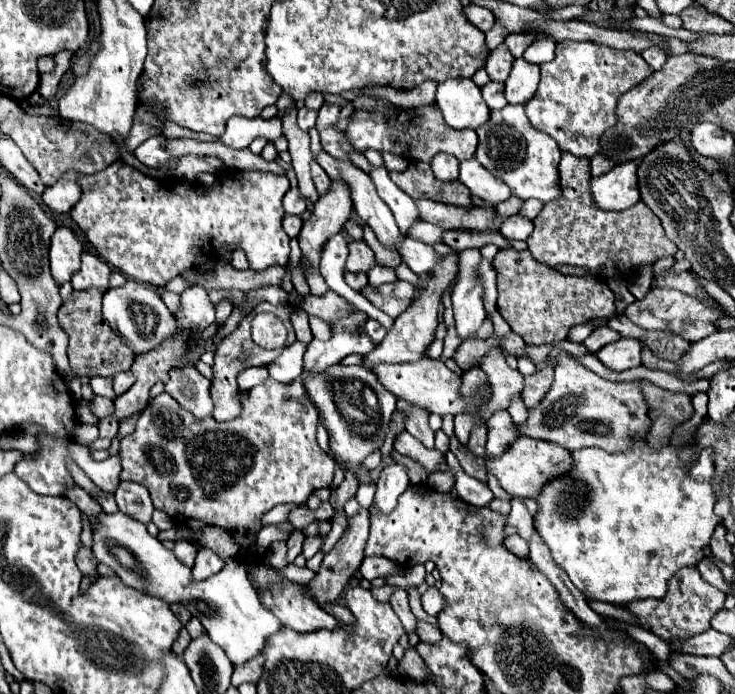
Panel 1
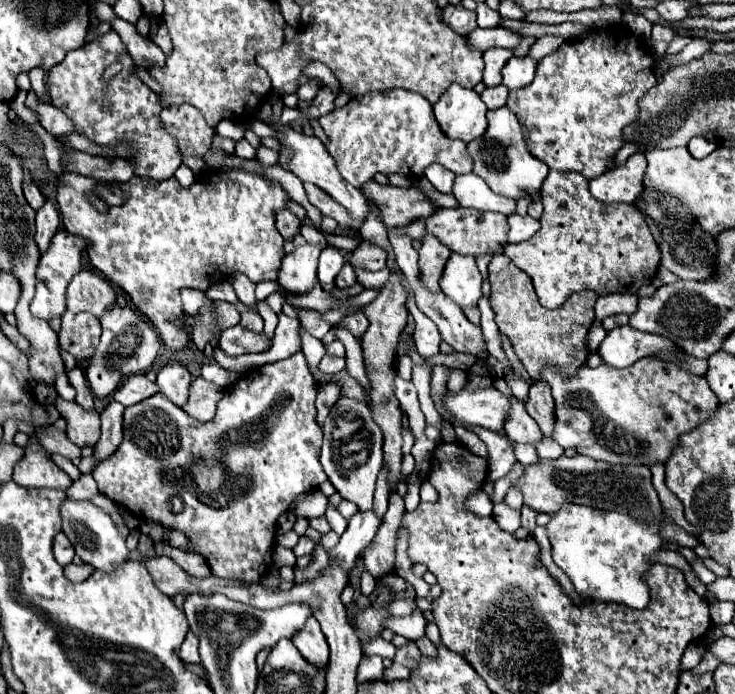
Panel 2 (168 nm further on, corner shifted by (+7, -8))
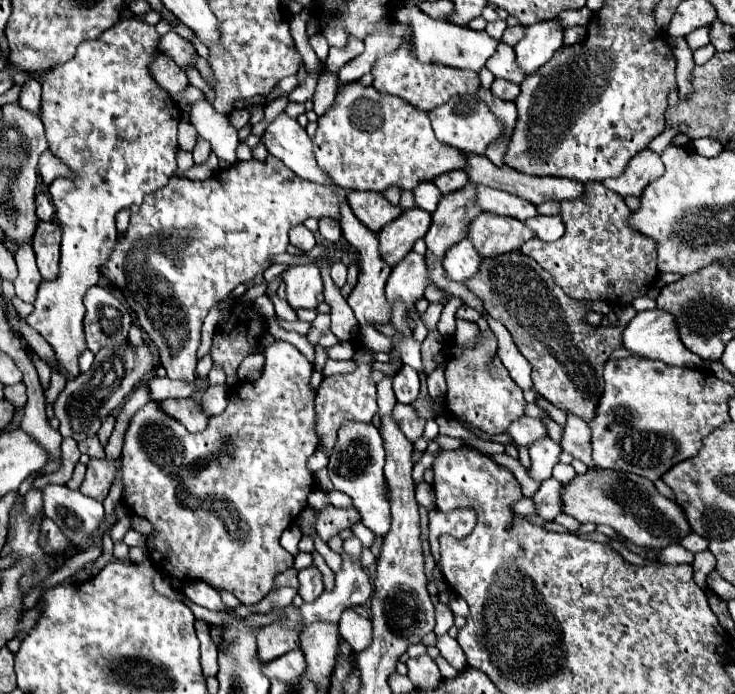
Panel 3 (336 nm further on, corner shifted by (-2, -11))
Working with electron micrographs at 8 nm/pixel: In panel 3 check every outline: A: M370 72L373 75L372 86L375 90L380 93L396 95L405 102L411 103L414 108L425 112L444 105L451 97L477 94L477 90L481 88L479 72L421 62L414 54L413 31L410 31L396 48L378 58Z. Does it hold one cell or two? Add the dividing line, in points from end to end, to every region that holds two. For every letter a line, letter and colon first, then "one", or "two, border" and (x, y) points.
A: one

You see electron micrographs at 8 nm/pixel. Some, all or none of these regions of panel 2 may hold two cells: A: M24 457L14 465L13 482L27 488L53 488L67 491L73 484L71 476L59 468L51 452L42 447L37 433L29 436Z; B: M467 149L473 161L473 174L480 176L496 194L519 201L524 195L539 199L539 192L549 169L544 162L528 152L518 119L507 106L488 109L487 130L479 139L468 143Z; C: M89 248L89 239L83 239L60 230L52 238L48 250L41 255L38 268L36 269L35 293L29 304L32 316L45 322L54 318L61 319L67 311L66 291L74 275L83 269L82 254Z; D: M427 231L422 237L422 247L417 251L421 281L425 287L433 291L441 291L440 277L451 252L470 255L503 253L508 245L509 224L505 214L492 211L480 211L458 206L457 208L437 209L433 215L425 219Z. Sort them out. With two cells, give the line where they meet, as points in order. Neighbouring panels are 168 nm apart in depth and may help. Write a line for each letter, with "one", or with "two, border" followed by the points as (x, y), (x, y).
A: one
B: one
C: one
D: two, border (427, 231), (433, 233), (451, 251)

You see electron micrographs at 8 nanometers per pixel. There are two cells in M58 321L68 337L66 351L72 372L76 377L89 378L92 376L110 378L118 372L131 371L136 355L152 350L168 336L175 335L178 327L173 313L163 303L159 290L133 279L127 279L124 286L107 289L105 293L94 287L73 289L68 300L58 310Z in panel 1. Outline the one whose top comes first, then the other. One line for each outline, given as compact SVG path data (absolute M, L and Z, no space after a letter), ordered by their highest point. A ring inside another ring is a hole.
M127 279L124 286L106 290L102 298L102 314L135 355L152 350L168 336L175 335L178 327L159 290L133 279Z
M99 288L74 290L68 300L58 310L58 321L68 337L68 363L76 377L101 376L110 378L118 372L131 371L135 353L128 344L111 328L102 314L104 293Z

